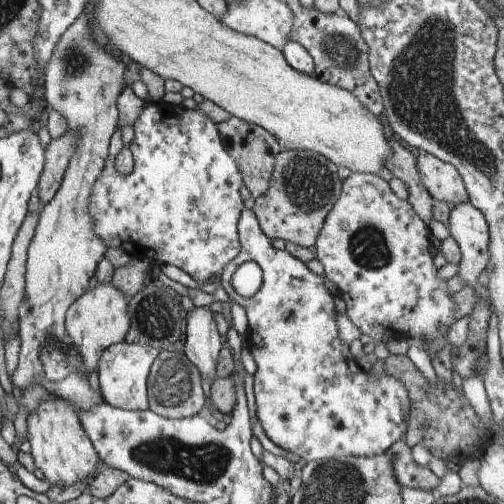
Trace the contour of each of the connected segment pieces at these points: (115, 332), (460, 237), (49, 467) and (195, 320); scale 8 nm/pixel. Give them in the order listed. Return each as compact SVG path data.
M99 283L96 288L86 292L69 308L65 319L66 332L69 332L73 340L75 351L82 354L84 370L90 373L98 368L101 356L110 346L125 340L129 326L128 299L112 283Z
M462 202L452 206L448 222L450 234L458 243L462 254L457 275L468 288L474 287L490 260L486 217L472 203Z
M48 400L38 404L38 408L27 417L27 429L26 438L30 442L35 466L46 476L46 481L52 487L68 488L88 478L96 478L97 450L94 450L93 441L85 428L82 428L78 413L72 410L70 404L64 400Z
M202 306L184 313L184 316L186 356L201 369L202 378L216 379L218 352L222 348L222 340L214 322L214 312L208 306Z

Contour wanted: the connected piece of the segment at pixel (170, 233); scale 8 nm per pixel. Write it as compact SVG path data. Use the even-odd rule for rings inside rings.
M146 101L146 106L140 112L140 116L136 118L133 128L135 137L130 145L134 159L133 171L128 176L124 176L114 166L116 156L126 146L122 143L121 133L118 130L114 132L113 144L110 144L110 156L106 158L106 176L102 176L102 184L98 184L98 192L94 192L94 216L98 216L98 232L102 232L100 240L106 246L121 248L134 257L148 259L154 265L174 265L178 272L188 274L199 284L211 283L216 274L223 273L226 263L229 263L232 258L236 258L241 251L241 244L238 244L238 234L236 234L236 222L241 219L241 214L244 212L244 202L240 198L240 186L242 186L240 170L238 170L236 162L232 160L232 156L228 156L228 152L220 144L218 124L197 107L194 110L187 110L182 104L175 107L163 101Z

